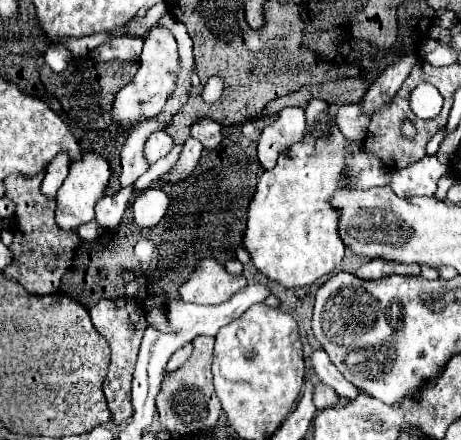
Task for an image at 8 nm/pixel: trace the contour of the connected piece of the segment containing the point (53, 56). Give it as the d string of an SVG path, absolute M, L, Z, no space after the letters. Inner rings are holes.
M53 43L44 54L45 63L56 73L64 71L72 59L73 56L68 49Z

